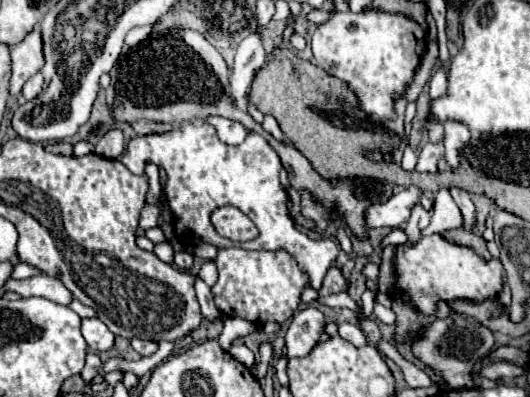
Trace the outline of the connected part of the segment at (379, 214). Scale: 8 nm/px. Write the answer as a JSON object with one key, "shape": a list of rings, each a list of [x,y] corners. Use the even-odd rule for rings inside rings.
{"shape":[[[416,186],[406,188],[398,194],[394,194],[388,202],[370,206],[366,210],[366,224],[368,224],[368,228],[398,228],[408,220],[410,212],[416,204],[432,210],[434,196],[432,194],[428,196],[426,192],[422,192]]]}

